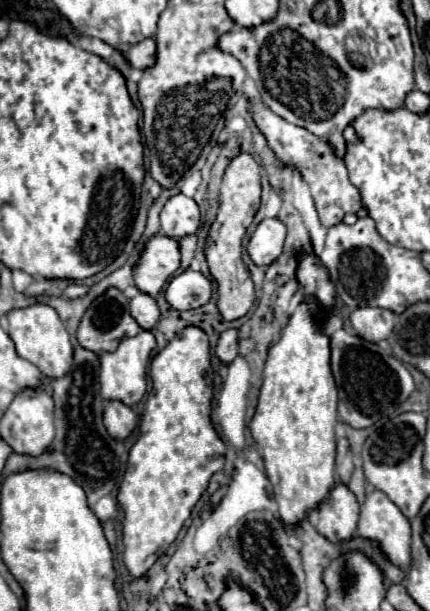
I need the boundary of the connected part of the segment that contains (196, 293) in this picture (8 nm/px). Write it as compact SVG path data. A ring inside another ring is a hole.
M185 270L168 283L165 298L170 307L183 311L195 309L209 302L213 292L212 281L201 272Z

